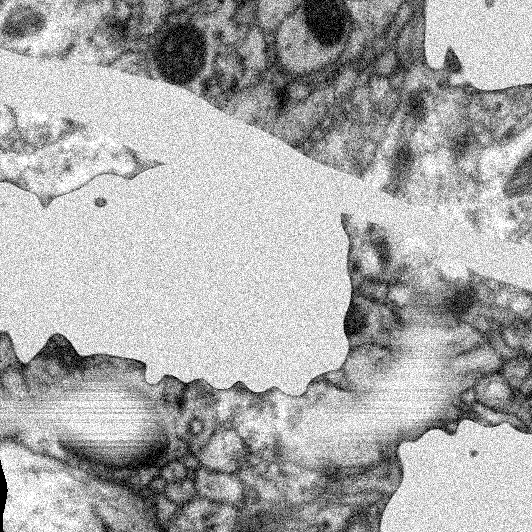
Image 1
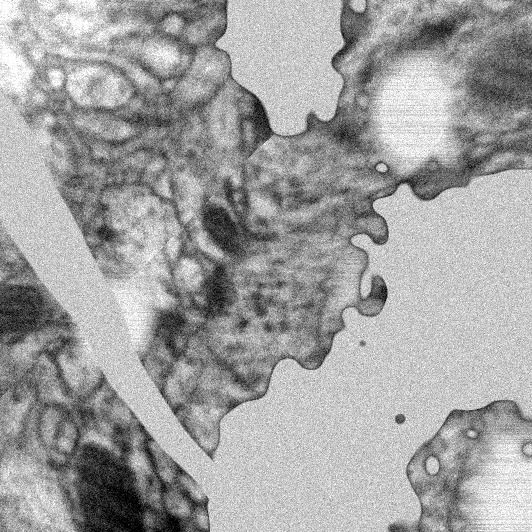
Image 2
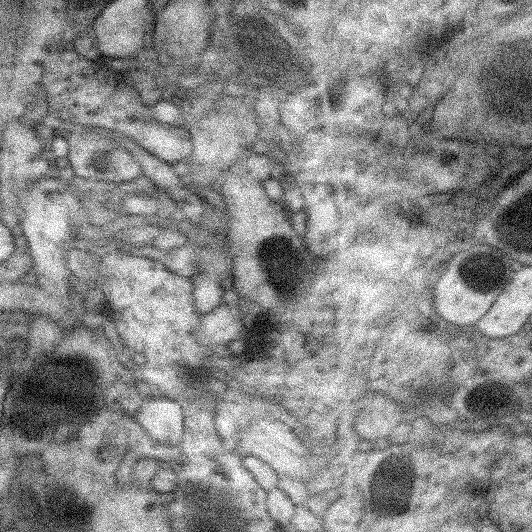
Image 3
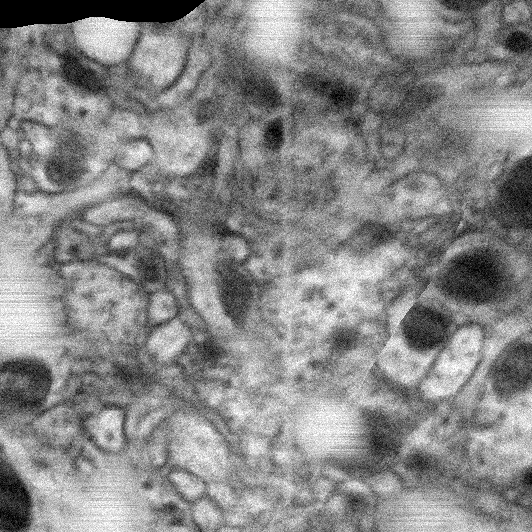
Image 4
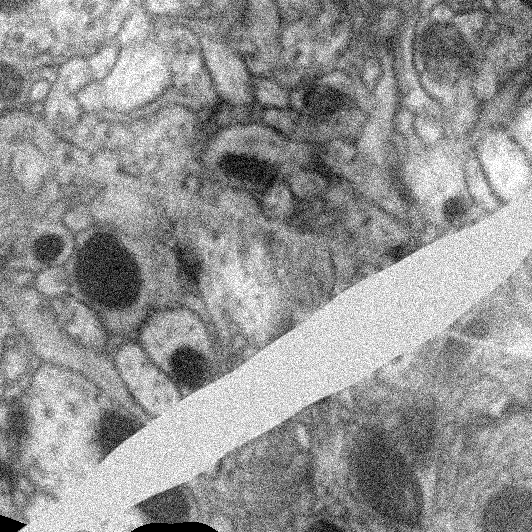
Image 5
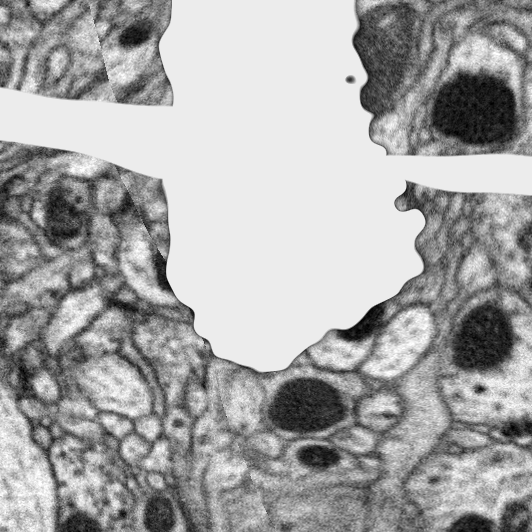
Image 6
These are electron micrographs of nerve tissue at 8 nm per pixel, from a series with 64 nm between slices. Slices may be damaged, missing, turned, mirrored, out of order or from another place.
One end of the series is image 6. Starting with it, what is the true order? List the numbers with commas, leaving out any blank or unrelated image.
6, 5, 4, 3, 2, 1

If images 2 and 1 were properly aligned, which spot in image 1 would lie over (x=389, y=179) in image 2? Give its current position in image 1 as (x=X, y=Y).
(x=410, y=92)

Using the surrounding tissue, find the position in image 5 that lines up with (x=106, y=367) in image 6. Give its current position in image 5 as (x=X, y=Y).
(x=161, y=69)

